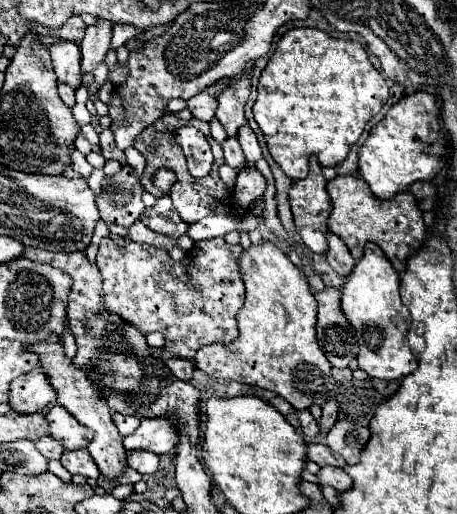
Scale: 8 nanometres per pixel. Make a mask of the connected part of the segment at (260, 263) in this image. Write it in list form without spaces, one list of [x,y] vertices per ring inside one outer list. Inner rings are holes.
[[[264,242],[260,246],[252,246],[242,254],[240,274],[246,286],[246,300],[238,312],[240,334],[236,342],[224,344],[222,350],[206,350],[206,346],[200,348],[196,354],[196,368],[216,378],[256,382],[256,386],[282,396],[296,410],[306,410],[312,404],[324,406],[330,390],[334,388],[334,378],[330,374],[332,366],[316,342],[316,300],[304,272],[298,270],[274,244]]]

